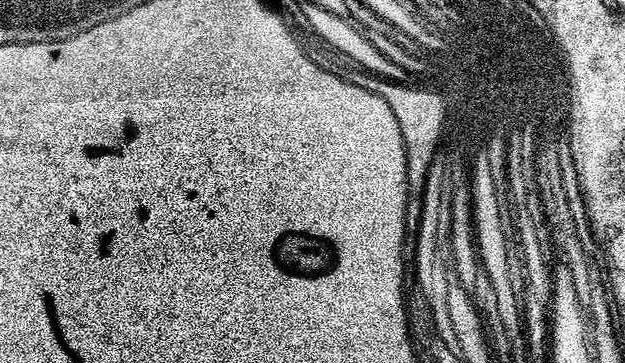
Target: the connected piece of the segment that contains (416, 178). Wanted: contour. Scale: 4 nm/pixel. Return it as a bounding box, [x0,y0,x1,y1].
[378,84,448,203]

